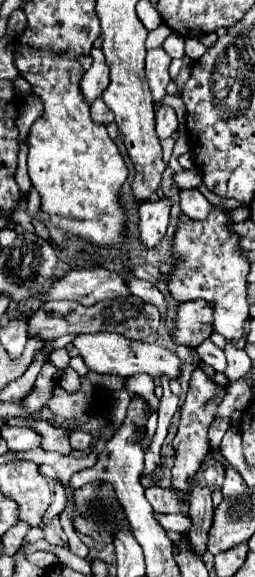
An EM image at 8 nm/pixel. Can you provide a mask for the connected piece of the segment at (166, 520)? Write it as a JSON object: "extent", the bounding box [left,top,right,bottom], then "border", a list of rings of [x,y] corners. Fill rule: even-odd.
{"extent":[154,512,192,532],"border":[[[154,512],[154,516],[156,516],[156,520],[160,522],[160,526],[166,532],[170,532],[170,530],[182,532],[182,530],[190,530],[192,528],[190,518],[184,516],[184,514],[158,514],[158,512]]]}

